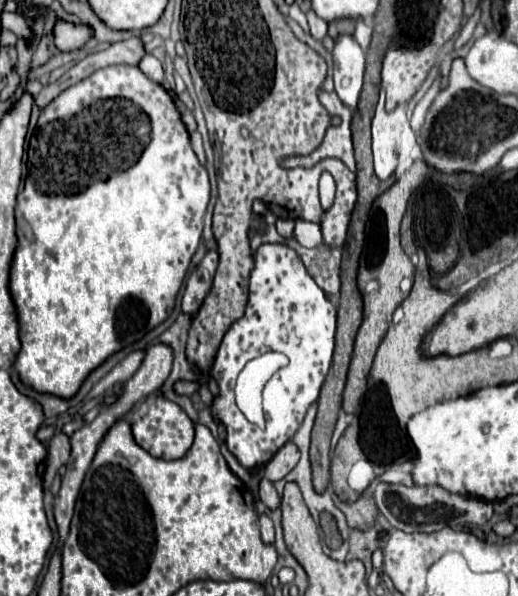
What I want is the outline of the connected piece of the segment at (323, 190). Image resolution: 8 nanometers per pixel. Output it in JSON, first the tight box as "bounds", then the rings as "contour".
{"bounds":[319,171,335,209],"contour":[[[327,171],[319,179],[319,195],[323,201],[323,209],[329,209],[333,205],[333,199],[335,199],[335,181]]]}

